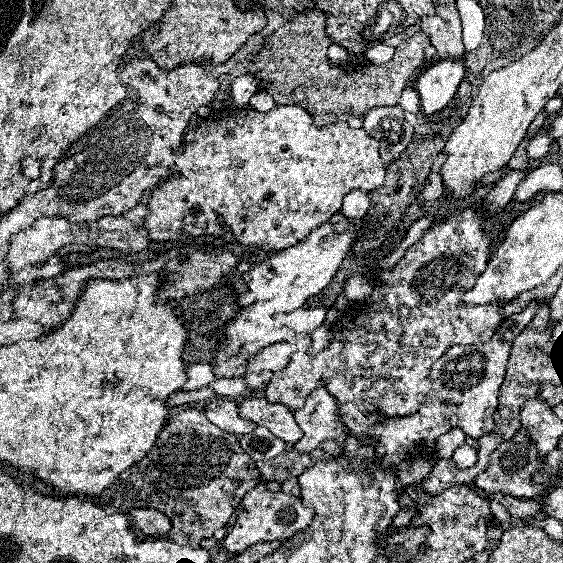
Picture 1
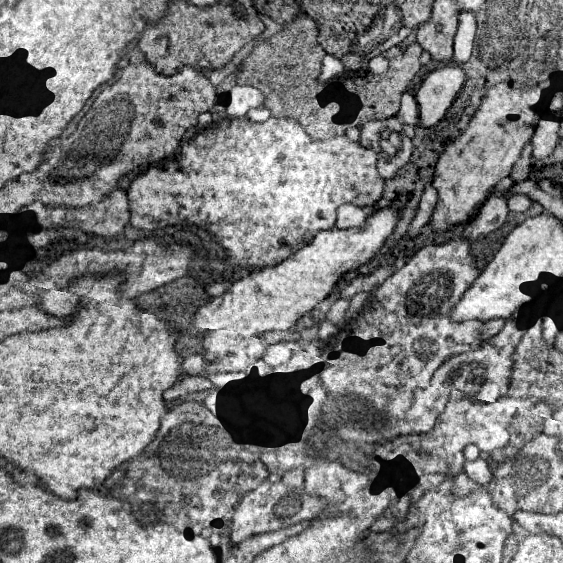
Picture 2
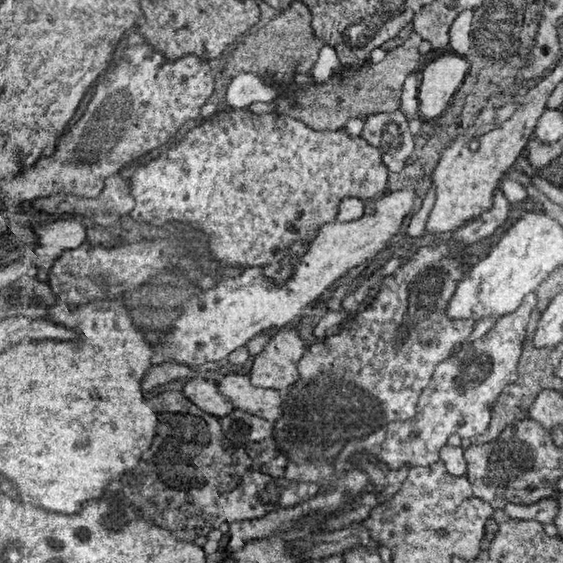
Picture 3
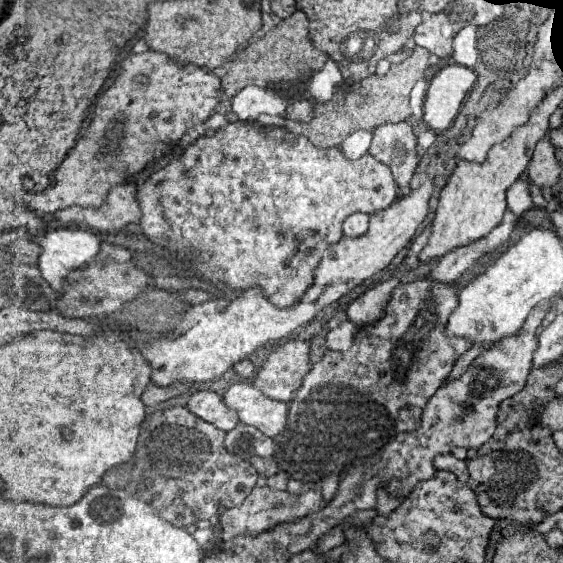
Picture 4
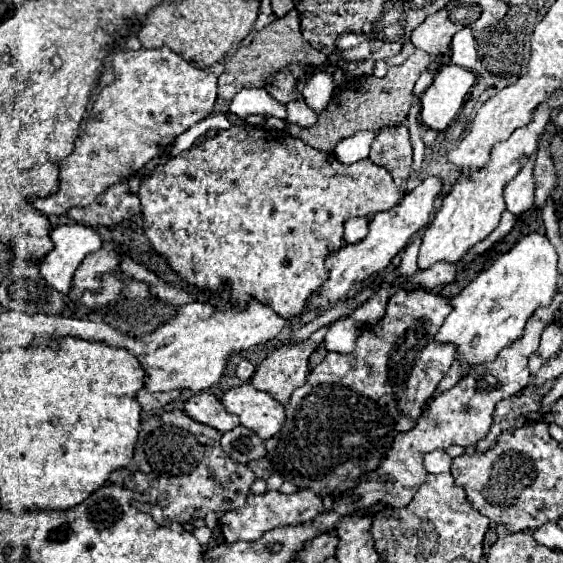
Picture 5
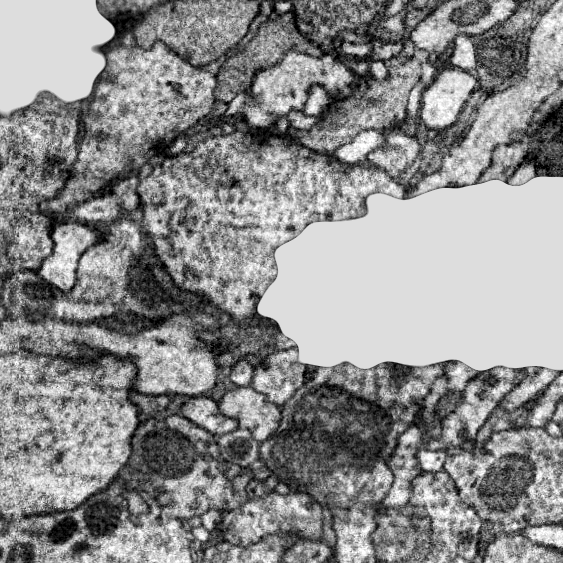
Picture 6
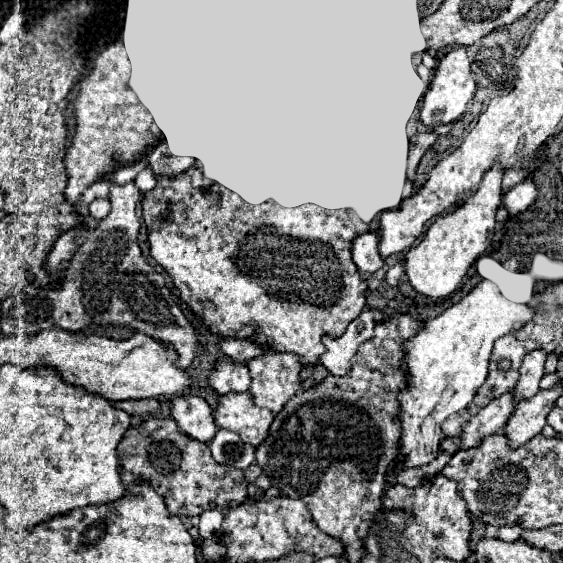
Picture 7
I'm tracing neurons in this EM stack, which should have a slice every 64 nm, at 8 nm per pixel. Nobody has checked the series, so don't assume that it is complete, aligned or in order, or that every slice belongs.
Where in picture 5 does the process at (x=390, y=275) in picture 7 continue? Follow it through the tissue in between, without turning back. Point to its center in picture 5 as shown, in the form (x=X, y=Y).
(x=408, y=266)

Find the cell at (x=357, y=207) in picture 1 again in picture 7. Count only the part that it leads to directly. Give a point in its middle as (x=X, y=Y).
(x=366, y=254)

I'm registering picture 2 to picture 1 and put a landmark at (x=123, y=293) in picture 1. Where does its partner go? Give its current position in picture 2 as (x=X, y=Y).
(x=105, y=279)

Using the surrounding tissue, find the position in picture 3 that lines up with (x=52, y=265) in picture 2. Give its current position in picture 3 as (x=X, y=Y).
(x=55, y=256)

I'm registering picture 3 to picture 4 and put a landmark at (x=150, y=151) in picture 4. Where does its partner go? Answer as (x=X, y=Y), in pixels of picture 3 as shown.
(x=143, y=140)

